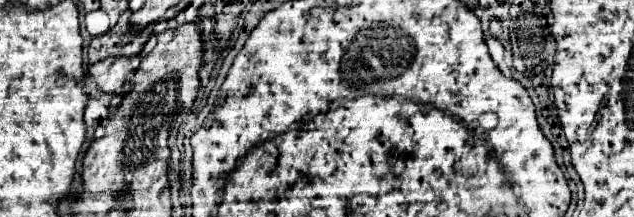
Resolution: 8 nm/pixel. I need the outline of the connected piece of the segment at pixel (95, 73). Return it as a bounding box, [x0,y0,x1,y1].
[89,57,129,93]

